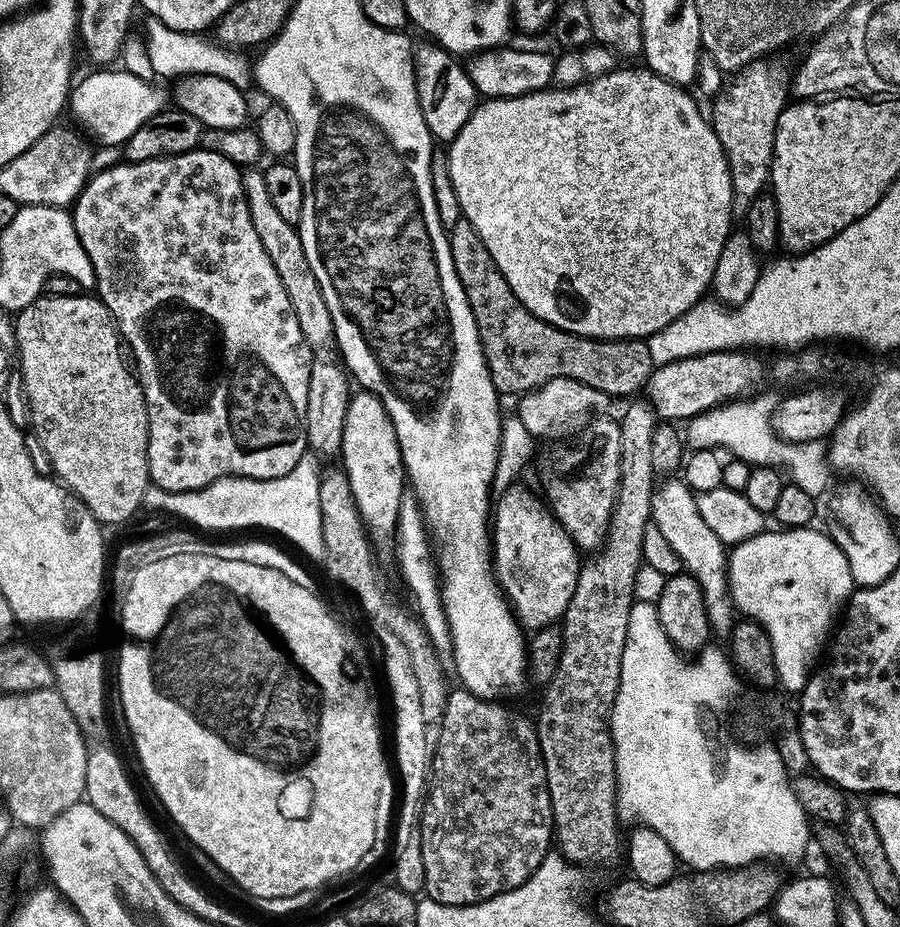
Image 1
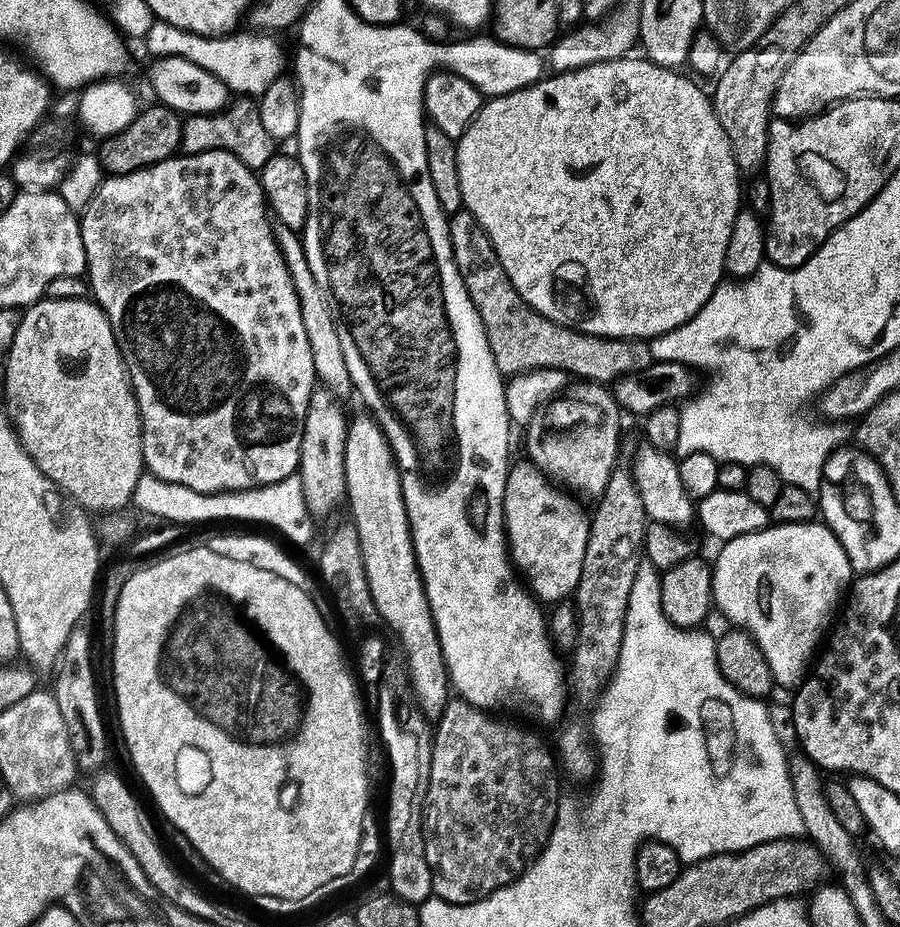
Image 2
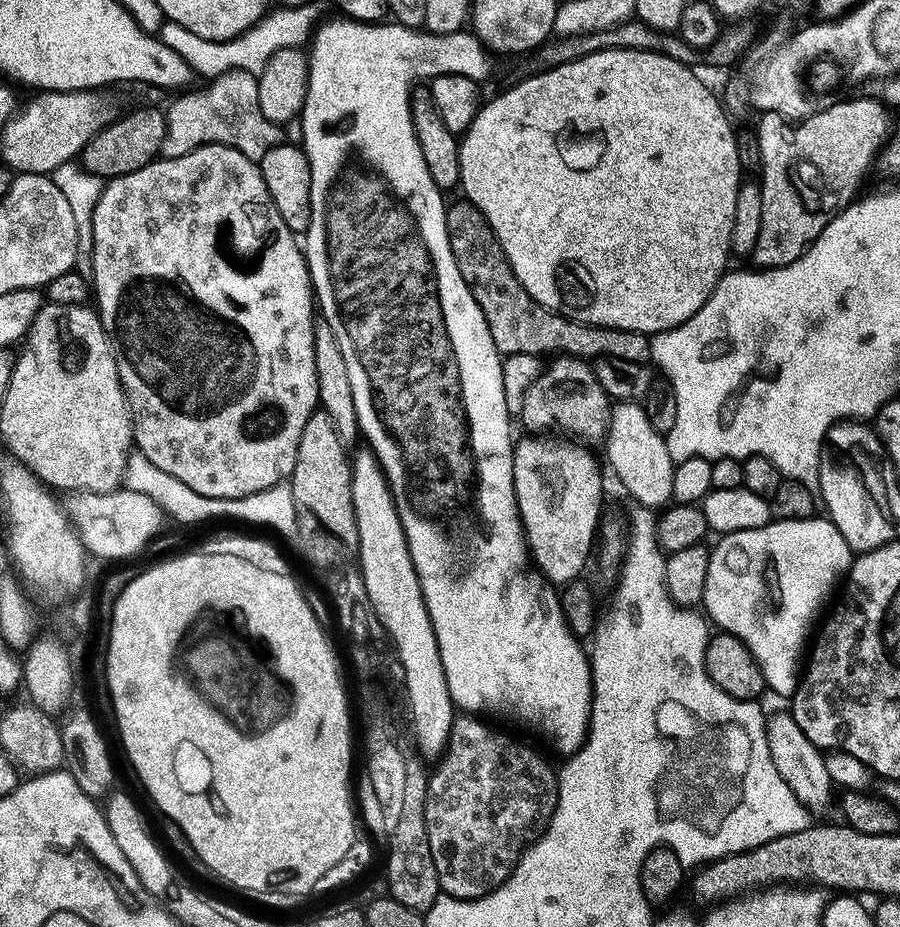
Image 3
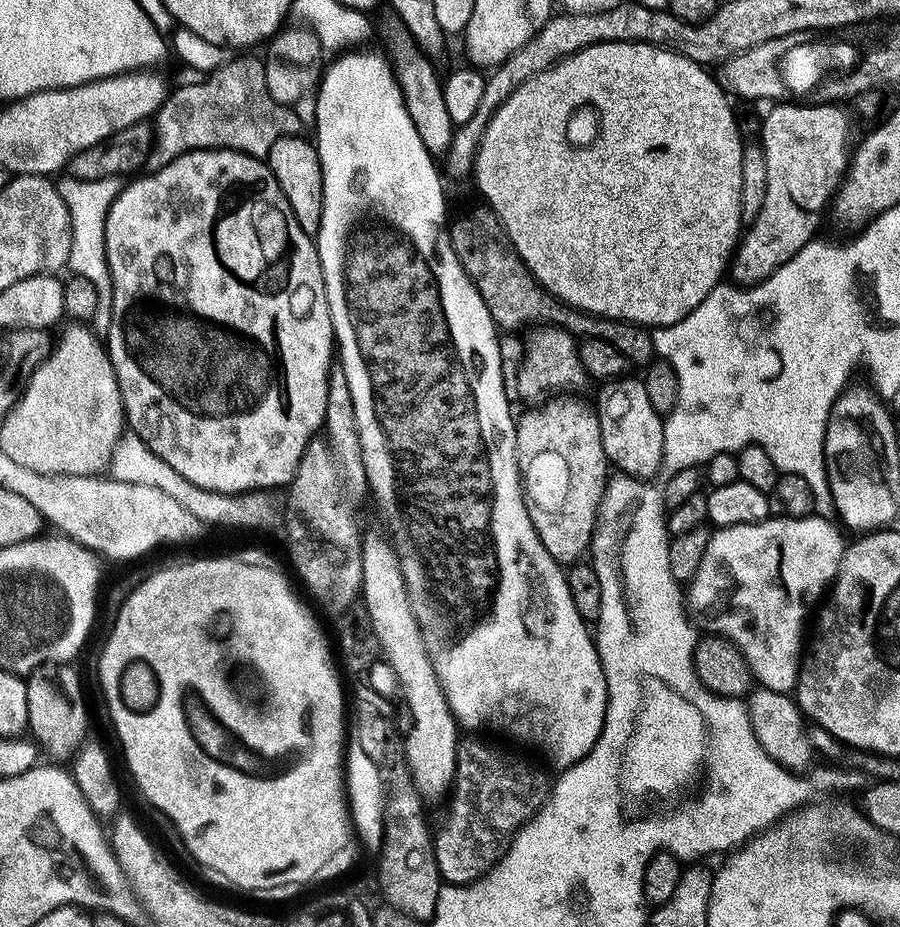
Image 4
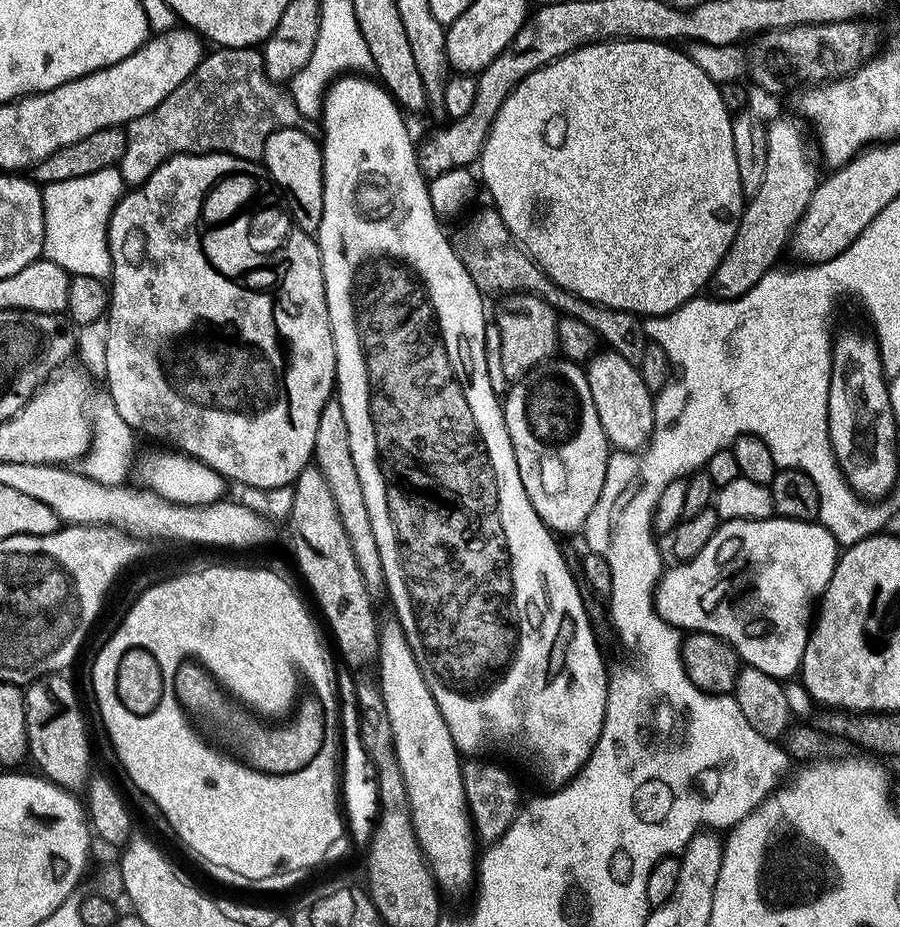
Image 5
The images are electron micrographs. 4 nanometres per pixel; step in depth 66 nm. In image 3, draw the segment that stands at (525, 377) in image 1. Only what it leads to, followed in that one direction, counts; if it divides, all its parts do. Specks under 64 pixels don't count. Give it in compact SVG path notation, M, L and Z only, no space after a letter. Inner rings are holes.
M460 198L457 204L447 205L446 230L454 262L458 262L464 278L470 281L473 289L486 287L490 291L477 291L475 297L501 355L526 353L540 356L543 355L542 352L552 352L551 354L572 355L587 360L611 358L628 364L644 364L651 359L651 339L643 332L618 331L579 324L534 302L513 275L503 255L495 250L495 241L491 239L494 234L492 227L488 225L486 217L472 205L471 200Z

